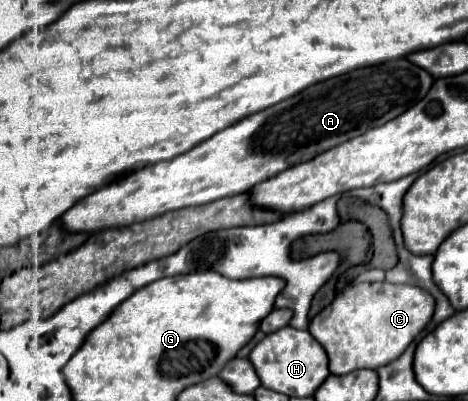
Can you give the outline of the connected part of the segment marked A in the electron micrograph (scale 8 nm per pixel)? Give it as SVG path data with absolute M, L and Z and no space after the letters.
M391 60L325 80L265 112L239 120L217 132L217 136L197 144L197 148L191 148L165 164L153 164L153 168L131 172L125 178L99 188L63 214L63 226L69 232L119 228L161 216L169 210L201 206L219 198L249 192L259 182L277 176L289 166L307 162L337 144L397 118L425 98L433 80L435 78L429 72L409 60Z

